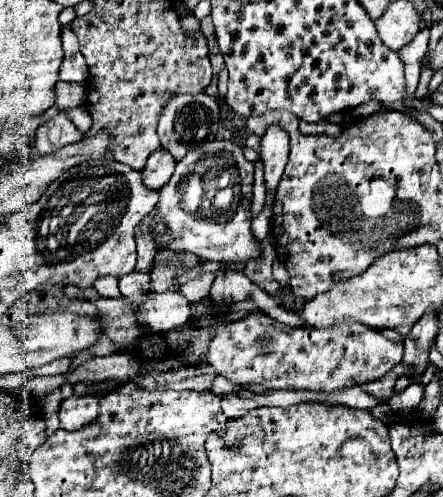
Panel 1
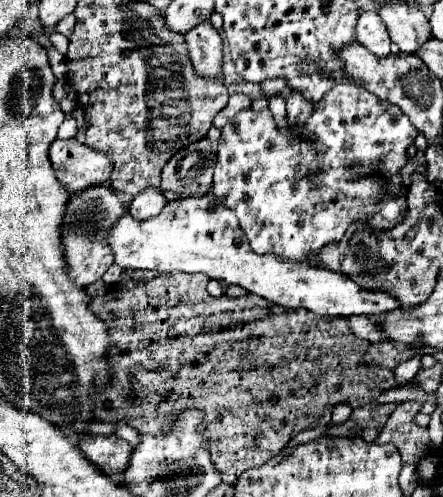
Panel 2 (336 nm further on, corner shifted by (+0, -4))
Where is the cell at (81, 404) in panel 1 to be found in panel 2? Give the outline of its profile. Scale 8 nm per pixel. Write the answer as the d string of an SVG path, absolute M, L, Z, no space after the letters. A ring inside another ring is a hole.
M82 434L78 440L78 448L92 464L96 464L106 474L120 474L128 466L128 458L132 452L132 446L126 440L120 440L116 434Z

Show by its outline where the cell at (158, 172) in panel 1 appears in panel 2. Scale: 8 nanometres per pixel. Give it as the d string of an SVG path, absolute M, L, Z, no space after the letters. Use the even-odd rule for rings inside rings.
M148 188L148 190L140 192L136 198L132 198L128 210L136 220L148 220L148 218L160 214L164 204L166 204L166 198L164 198L162 190L160 188Z

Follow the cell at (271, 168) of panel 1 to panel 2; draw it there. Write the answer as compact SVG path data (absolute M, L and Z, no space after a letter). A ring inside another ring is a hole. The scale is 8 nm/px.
M292 92L286 100L286 110L288 110L288 124L292 128L296 128L296 124L304 124L304 120L308 120L308 116L312 114L312 104L298 92Z

